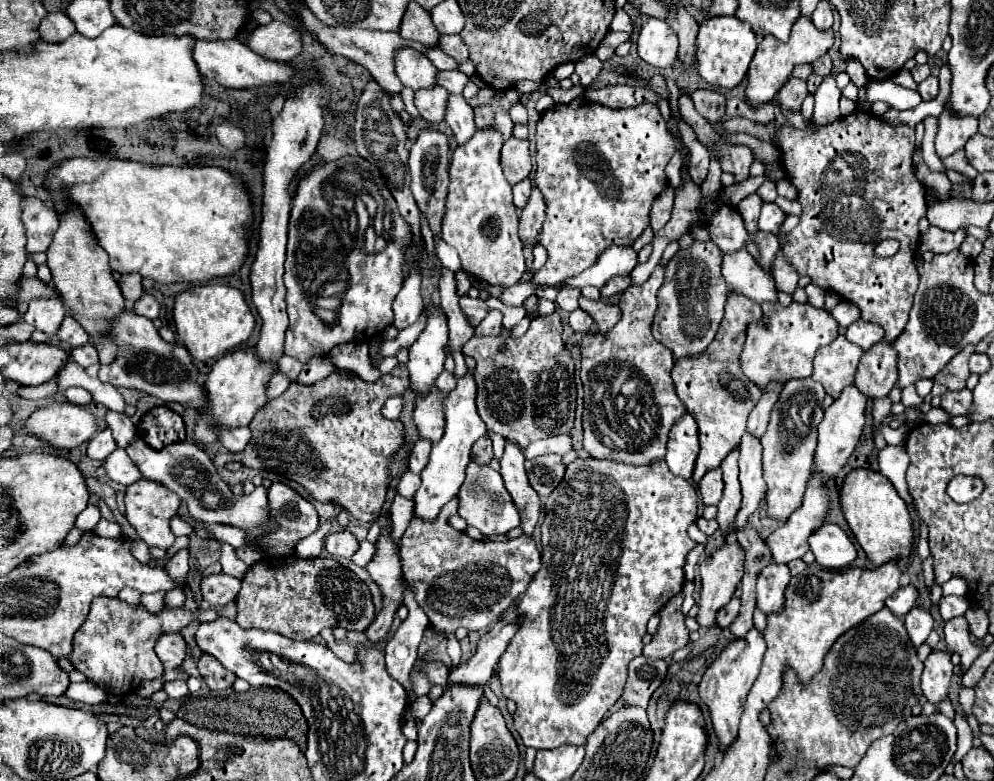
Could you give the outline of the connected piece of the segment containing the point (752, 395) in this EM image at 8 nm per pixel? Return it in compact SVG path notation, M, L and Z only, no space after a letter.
M732 293L728 297L724 321L720 323L718 335L708 345L708 349L696 359L680 359L674 365L672 381L676 385L676 395L698 423L700 453L694 465L694 483L698 483L706 471L718 467L722 459L734 447L738 447L738 441L746 431L746 419L762 395L762 391L756 385L752 385L738 367L738 355L746 339L746 327L752 321L760 321L760 317L762 309L758 303L738 293Z

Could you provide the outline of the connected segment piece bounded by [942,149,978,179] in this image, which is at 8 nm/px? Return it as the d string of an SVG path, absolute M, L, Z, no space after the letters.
M962 149L956 151L952 157L946 157L946 159L943 159L942 163L946 165L946 169L956 169L956 171L964 173L964 175L970 177L970 179L974 179L974 177L978 175L978 171L974 171L974 167L966 161L966 155L962 153Z

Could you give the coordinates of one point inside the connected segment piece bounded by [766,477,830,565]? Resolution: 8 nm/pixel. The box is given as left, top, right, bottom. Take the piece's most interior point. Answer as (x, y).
(788, 542)

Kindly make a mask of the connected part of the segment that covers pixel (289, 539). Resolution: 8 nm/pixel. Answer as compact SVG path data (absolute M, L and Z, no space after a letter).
M274 481L270 485L270 489L268 489L268 503L270 503L270 513L272 513L274 529L262 541L248 543L248 545L250 547L268 547L270 555L290 555L300 539L312 535L318 529L318 513L316 513L314 505L310 501L306 501L294 489L290 489L288 485L284 485L280 481Z

